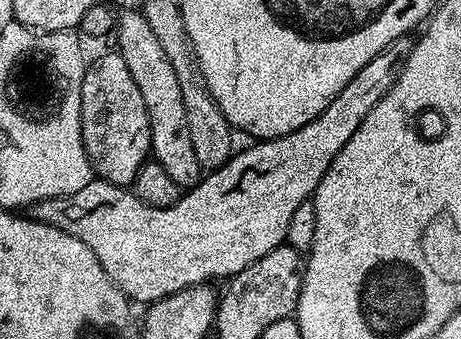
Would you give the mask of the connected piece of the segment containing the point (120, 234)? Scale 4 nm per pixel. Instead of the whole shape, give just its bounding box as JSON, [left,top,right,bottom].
[30,35,412,306]

